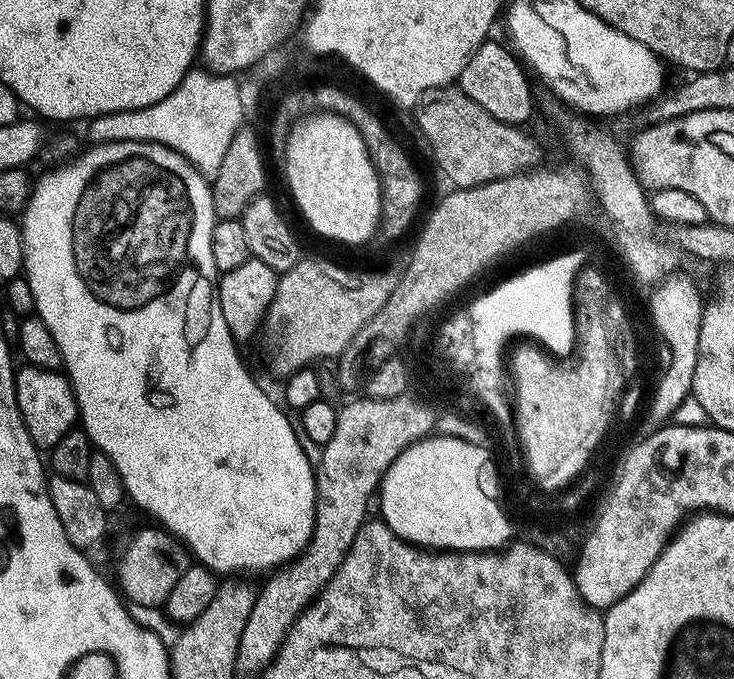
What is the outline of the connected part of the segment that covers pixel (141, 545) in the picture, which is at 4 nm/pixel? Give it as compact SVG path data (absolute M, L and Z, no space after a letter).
M159 526L151 527L140 528L129 538L120 556L120 565L116 568L115 583L129 605L159 609L170 598L170 590L178 586L180 573L189 567L190 556L175 536Z

